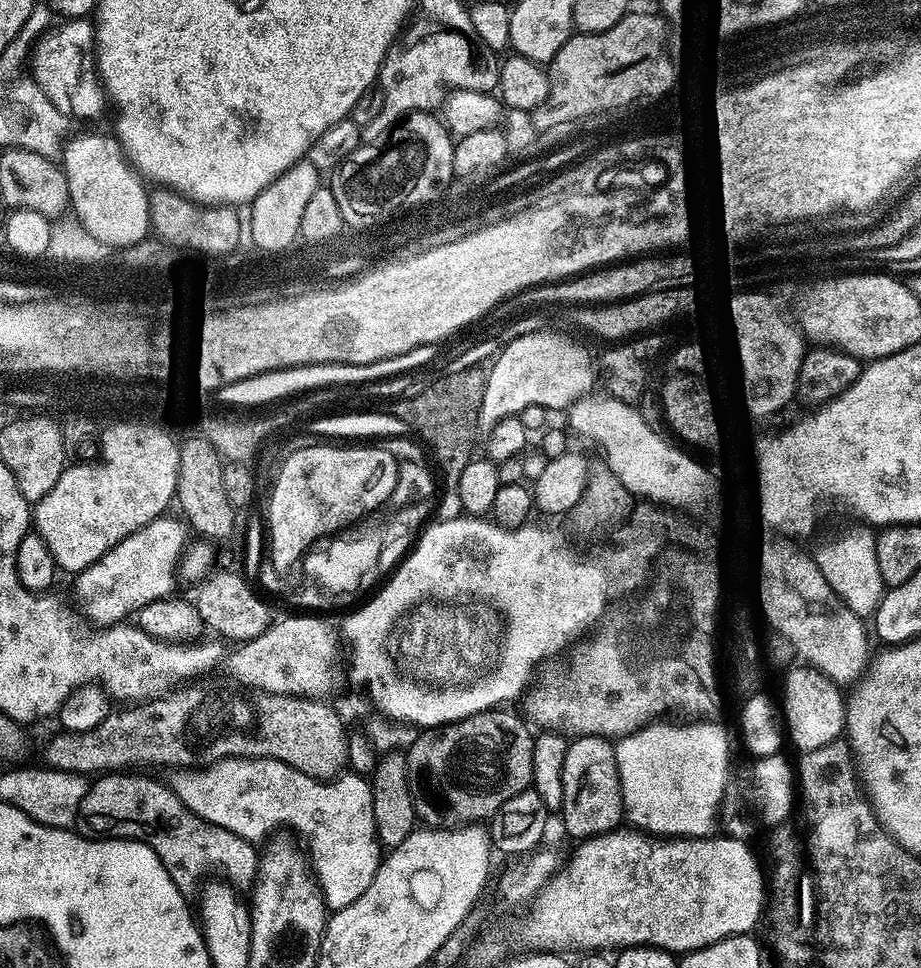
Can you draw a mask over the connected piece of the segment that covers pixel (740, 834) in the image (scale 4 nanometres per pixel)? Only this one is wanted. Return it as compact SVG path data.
M784 754L774 756L761 756L751 761L748 772L741 774L738 780L733 779L728 785L727 793L722 801L722 816L728 819L727 835L737 838L749 838L755 832L772 830L783 824L793 815L794 809L798 804L798 776L792 773L792 768L788 765L788 760Z

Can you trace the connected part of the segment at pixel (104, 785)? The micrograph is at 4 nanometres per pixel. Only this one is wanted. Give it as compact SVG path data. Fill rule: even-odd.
M104 774L100 780L91 785L82 798L82 806L76 815L75 827L81 836L89 838L111 838L113 840L135 840L142 844L149 844L158 854L162 862L163 871L170 874L174 886L185 894L191 894L196 888L196 883L203 876L208 876L211 872L221 872L225 876L227 883L233 889L251 889L258 879L260 871L261 857L256 856L257 845L251 840L242 838L230 830L222 830L222 826L208 824L205 820L200 820L191 810L178 798L178 794L172 791L167 783L160 780L151 780L148 774Z

